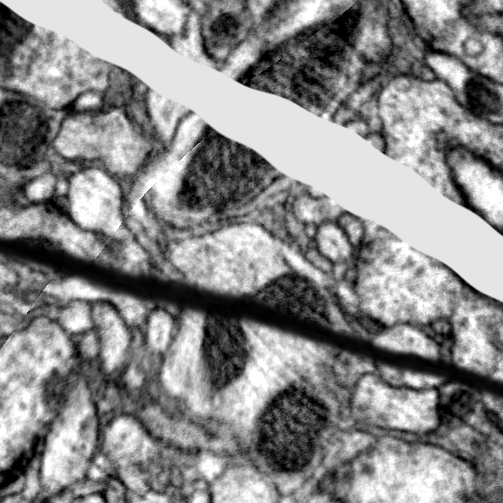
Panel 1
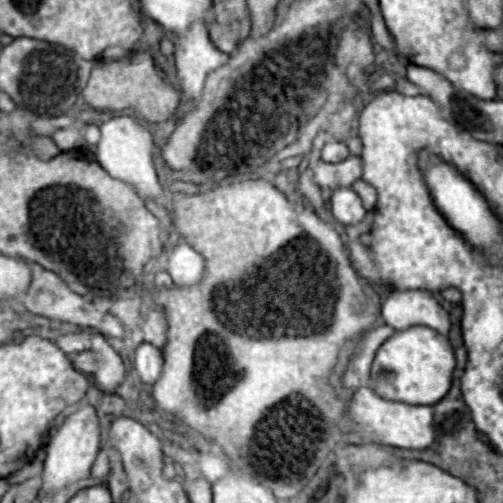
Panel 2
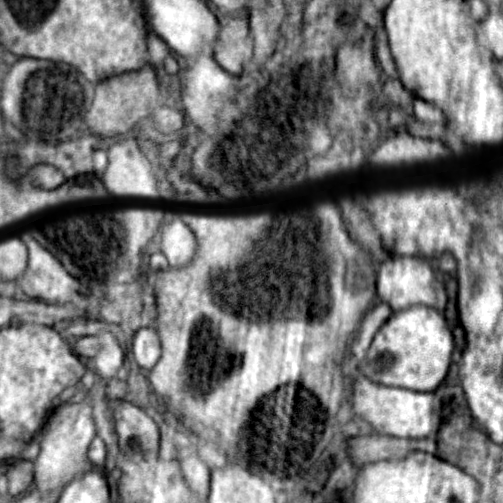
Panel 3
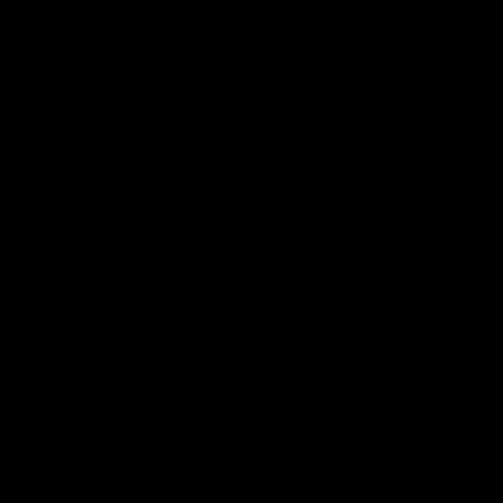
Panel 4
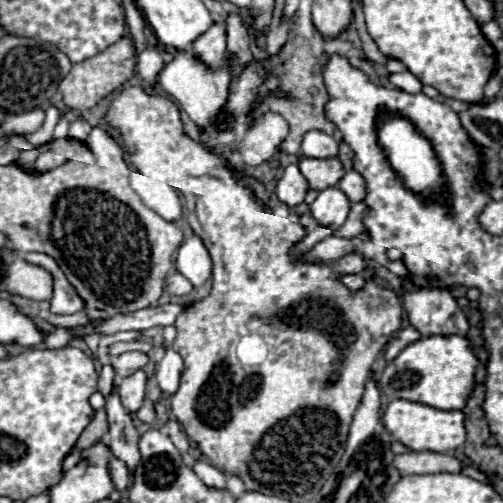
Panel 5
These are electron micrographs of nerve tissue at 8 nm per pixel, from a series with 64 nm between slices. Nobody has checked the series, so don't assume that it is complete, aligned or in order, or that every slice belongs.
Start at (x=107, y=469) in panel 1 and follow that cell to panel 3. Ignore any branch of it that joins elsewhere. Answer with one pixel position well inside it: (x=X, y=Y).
(x=96, y=454)

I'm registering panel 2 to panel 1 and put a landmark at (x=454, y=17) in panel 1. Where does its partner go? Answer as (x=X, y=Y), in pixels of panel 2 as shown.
(x=437, y=32)

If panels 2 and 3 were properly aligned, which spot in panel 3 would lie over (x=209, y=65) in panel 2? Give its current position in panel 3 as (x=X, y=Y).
(x=213, y=85)

